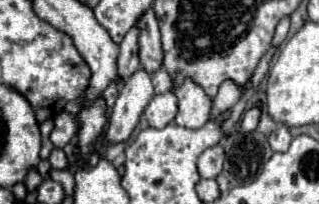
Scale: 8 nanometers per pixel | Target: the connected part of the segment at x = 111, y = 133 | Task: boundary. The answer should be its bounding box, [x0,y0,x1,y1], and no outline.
[105,69,153,145]

